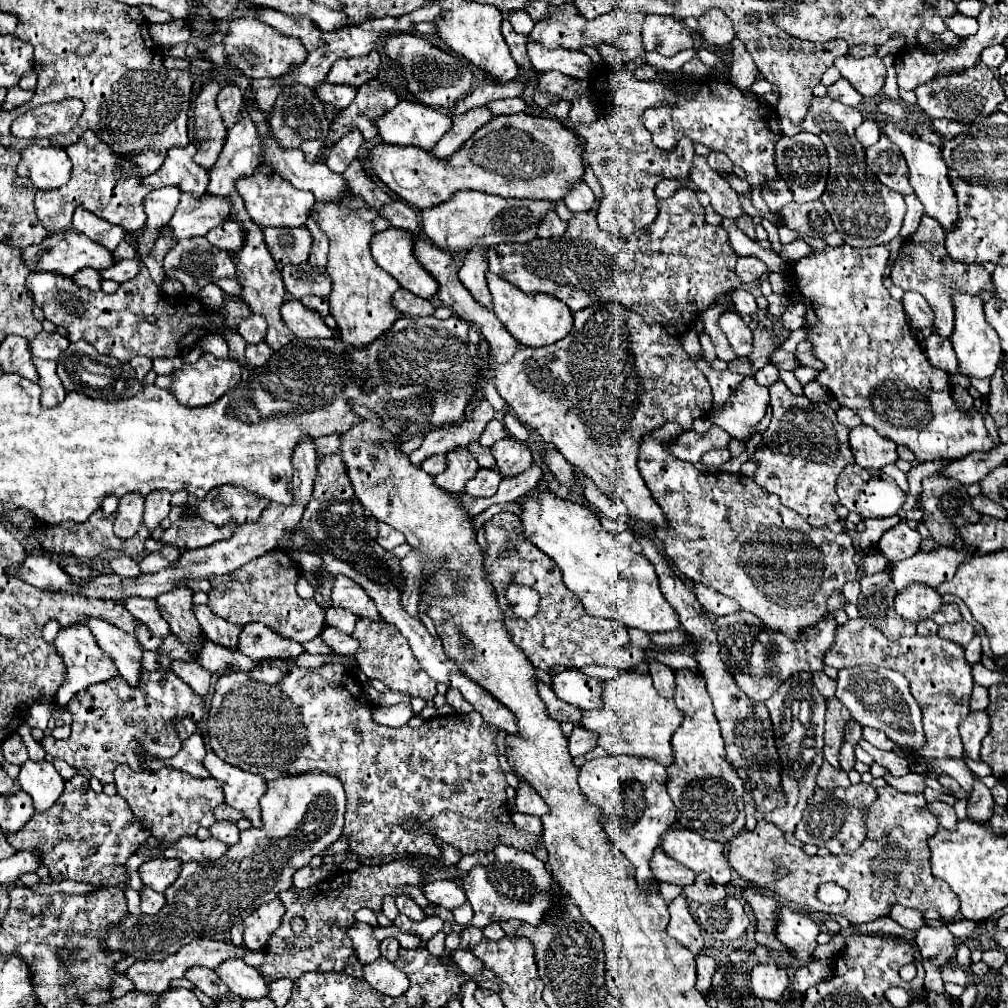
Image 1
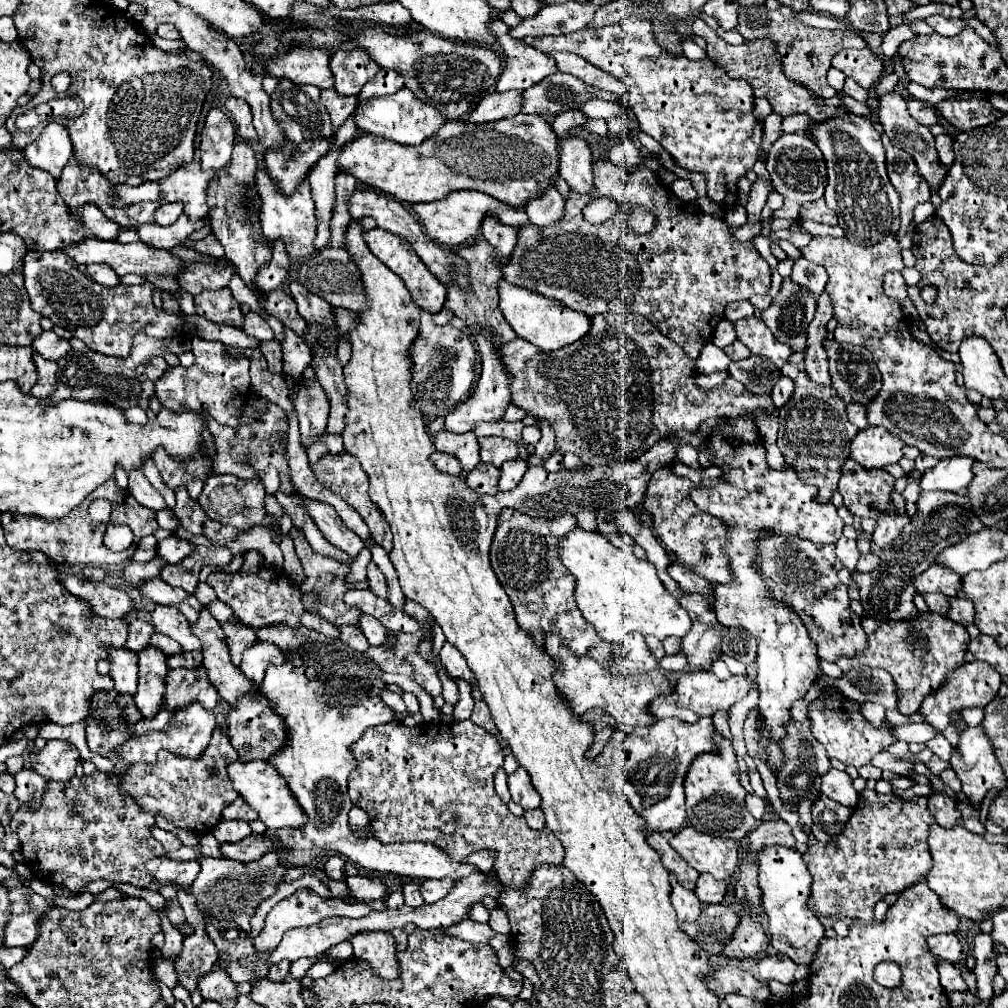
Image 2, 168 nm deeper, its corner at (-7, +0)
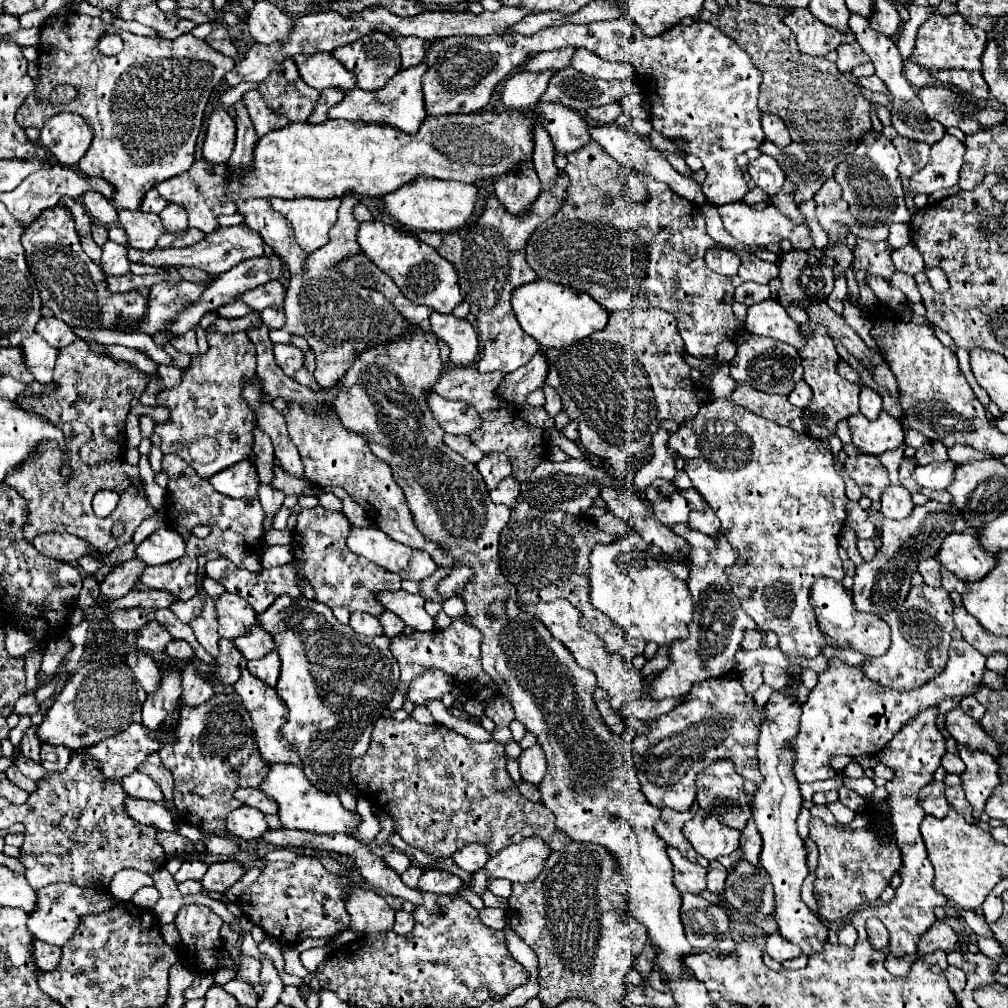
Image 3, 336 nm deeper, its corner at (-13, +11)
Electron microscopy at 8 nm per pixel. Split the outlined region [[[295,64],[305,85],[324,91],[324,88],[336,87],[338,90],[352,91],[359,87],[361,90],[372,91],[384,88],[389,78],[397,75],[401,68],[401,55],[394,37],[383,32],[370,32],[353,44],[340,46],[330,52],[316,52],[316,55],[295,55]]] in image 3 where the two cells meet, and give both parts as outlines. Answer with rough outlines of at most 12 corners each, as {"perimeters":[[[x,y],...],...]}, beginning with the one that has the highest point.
{"perimeters":[[[370,32],[332,53],[356,87],[384,88],[402,70],[392,35]],[[333,53],[295,55],[305,85],[352,91],[355,75]]]}

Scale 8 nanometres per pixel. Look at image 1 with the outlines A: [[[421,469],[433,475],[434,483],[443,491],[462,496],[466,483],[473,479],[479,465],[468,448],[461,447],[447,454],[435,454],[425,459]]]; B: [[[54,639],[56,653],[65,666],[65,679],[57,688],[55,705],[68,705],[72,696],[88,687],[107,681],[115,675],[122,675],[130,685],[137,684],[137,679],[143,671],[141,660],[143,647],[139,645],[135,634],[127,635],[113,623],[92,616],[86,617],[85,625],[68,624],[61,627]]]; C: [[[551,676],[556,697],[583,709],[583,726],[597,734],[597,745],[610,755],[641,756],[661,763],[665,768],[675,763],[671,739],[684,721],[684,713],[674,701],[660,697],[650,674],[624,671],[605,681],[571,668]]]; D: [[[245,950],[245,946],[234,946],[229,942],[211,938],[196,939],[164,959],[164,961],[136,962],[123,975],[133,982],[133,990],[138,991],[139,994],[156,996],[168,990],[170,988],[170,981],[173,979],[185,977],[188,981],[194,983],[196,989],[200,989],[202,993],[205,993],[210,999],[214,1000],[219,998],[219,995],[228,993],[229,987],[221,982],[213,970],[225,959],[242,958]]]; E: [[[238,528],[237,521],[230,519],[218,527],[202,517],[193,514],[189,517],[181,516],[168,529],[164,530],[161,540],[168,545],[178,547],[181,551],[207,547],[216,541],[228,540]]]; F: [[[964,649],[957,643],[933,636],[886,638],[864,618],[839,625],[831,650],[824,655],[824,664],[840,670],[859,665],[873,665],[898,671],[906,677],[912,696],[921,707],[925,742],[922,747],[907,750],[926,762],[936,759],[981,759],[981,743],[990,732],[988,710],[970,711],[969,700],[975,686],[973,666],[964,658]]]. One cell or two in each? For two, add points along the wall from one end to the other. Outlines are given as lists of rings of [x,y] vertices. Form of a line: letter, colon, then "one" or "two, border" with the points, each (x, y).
A: two, border (446, 454), (447, 466), (442, 472), (433, 475)
B: two, border (85, 623), (99, 648), (112, 661), (119, 673)
C: two, border (605, 681), (601, 695), (603, 705), (598, 709), (583, 710)
D: two, border (213, 969), (195, 965), (184, 976)
E: one
F: two, border (971, 711), (958, 726), (959, 736), (966, 756)

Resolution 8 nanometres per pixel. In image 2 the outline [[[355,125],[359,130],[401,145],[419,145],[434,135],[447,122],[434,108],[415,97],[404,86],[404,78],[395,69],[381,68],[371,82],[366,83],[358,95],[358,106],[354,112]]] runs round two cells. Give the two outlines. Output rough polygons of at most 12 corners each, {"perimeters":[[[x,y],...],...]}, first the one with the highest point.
{"perimeters":[[[381,68],[359,92],[358,104],[370,97],[400,91],[404,78],[395,69]],[[405,86],[358,104],[359,130],[421,144],[447,122]]]}

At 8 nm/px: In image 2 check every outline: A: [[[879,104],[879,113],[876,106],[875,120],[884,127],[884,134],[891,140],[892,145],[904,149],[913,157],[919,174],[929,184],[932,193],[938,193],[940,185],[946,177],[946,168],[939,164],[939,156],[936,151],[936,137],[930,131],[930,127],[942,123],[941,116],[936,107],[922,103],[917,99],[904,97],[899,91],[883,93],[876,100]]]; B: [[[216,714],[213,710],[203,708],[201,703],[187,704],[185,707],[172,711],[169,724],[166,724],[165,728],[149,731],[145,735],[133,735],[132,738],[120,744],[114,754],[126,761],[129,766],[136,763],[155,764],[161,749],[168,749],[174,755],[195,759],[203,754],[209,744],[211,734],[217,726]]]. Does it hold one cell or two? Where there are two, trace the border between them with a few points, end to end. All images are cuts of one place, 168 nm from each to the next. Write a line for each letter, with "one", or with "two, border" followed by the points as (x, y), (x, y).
A: two, border (906, 97), (905, 102), (910, 114), (928, 128)
B: one

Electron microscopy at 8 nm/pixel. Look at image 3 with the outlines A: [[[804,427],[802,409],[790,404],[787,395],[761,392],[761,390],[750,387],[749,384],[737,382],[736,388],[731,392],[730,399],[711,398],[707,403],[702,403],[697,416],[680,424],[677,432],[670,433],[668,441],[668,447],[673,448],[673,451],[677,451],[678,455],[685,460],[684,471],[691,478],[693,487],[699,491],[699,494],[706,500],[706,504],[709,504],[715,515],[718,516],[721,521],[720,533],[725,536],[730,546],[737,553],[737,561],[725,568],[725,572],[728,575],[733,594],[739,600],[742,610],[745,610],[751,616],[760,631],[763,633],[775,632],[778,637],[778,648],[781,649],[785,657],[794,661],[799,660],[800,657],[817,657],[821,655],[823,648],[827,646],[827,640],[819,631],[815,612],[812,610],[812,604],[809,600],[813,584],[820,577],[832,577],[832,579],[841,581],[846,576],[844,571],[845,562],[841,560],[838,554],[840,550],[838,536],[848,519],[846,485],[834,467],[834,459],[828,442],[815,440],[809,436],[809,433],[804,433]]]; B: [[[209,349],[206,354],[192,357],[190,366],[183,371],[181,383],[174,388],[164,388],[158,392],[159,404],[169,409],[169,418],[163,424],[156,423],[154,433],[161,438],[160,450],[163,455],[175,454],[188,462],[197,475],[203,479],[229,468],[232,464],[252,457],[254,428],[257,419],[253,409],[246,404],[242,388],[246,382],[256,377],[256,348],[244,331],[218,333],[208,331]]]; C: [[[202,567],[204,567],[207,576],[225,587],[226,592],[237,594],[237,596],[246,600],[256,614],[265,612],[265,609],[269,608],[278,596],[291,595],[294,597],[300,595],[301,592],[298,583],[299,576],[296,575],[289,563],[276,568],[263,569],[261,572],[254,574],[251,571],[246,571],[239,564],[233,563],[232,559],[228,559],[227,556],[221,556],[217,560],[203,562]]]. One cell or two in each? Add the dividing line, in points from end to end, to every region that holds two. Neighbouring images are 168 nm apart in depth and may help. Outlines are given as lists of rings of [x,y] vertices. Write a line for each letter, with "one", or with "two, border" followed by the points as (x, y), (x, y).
A: two, border (730, 399), (766, 419), (771, 419), (775, 423), (803, 432)
B: one
C: one

